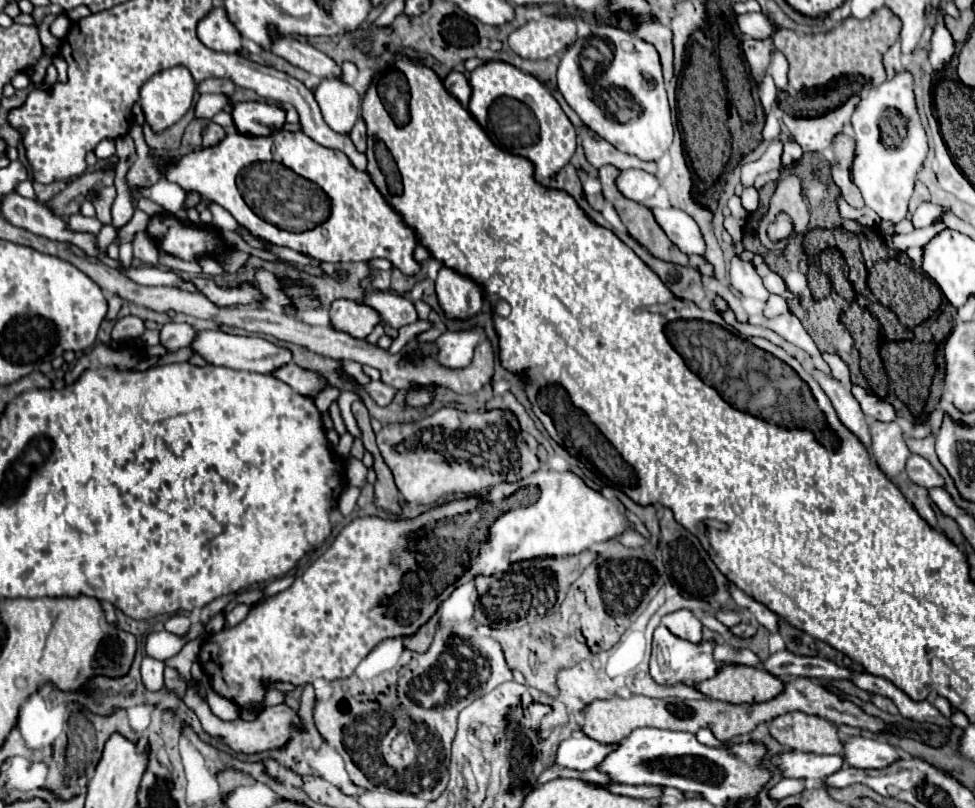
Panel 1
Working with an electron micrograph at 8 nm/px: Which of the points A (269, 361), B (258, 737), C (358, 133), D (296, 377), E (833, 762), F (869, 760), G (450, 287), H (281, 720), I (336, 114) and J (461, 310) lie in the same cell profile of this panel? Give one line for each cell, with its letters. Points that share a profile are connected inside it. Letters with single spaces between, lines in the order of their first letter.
A
B H
C
D
E
F
G J
I

